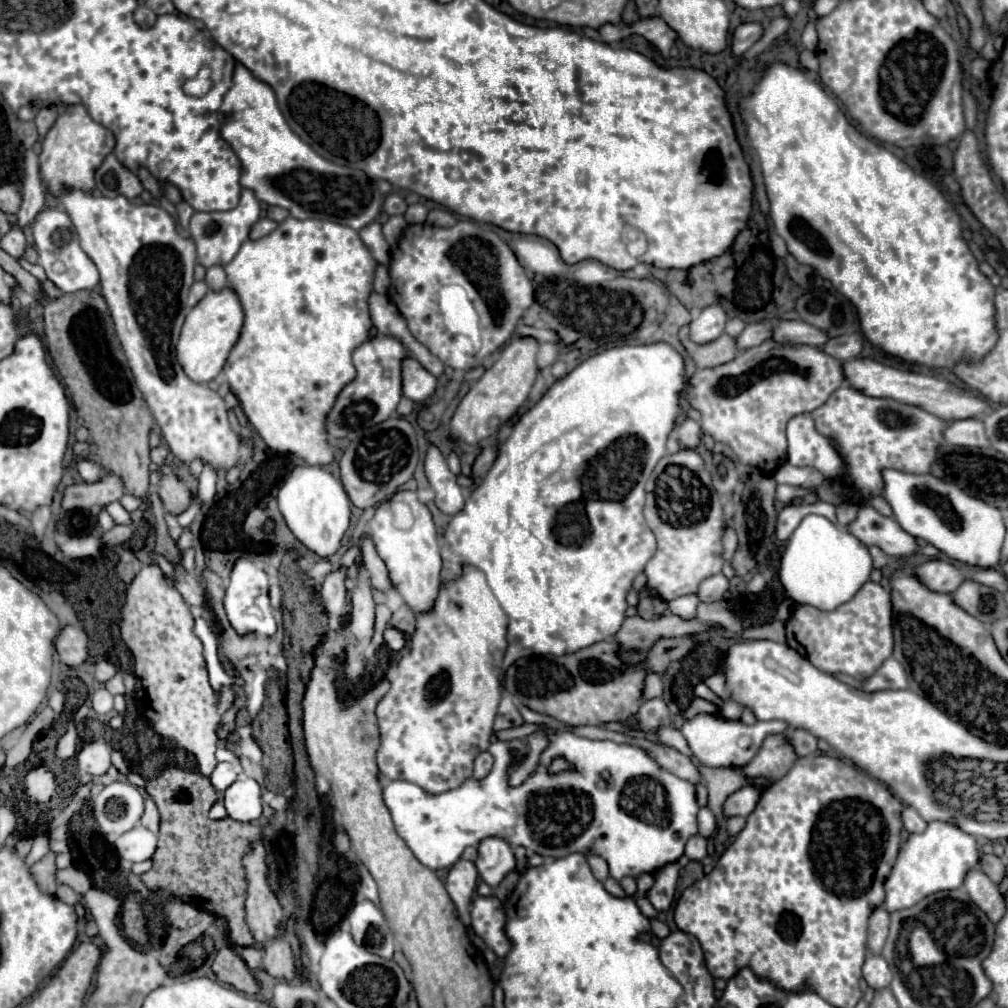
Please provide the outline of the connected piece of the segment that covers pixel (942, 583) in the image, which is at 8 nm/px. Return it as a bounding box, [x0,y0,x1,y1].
[913,560,965,594]

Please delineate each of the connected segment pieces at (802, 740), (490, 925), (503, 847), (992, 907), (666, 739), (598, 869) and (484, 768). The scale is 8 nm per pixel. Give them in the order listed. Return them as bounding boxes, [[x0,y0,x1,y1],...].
[[791,730,817,756],[471,896,511,956],[475,838,515,888],[963,868,1005,922],[653,726,691,756],[587,856,609,882],[473,752,493,780]]

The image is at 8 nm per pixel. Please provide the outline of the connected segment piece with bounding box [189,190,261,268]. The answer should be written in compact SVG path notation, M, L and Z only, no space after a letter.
M243 190L237 208L227 210L227 212L195 212L191 216L191 224L189 224L189 232L191 238L197 246L197 262L203 268L211 268L215 264L225 266L233 260L233 256L237 254L239 246L249 238L249 230L251 226L259 220L259 200L253 196L253 192Z

